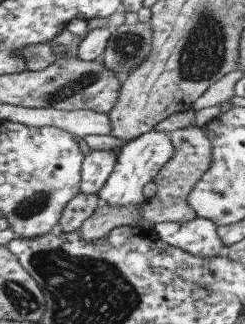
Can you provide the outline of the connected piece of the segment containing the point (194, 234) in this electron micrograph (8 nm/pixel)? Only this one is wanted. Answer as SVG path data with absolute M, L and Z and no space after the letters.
M197 217L189 222L165 222L153 225L153 230L165 243L201 258L217 258L226 245L217 235L217 225Z

